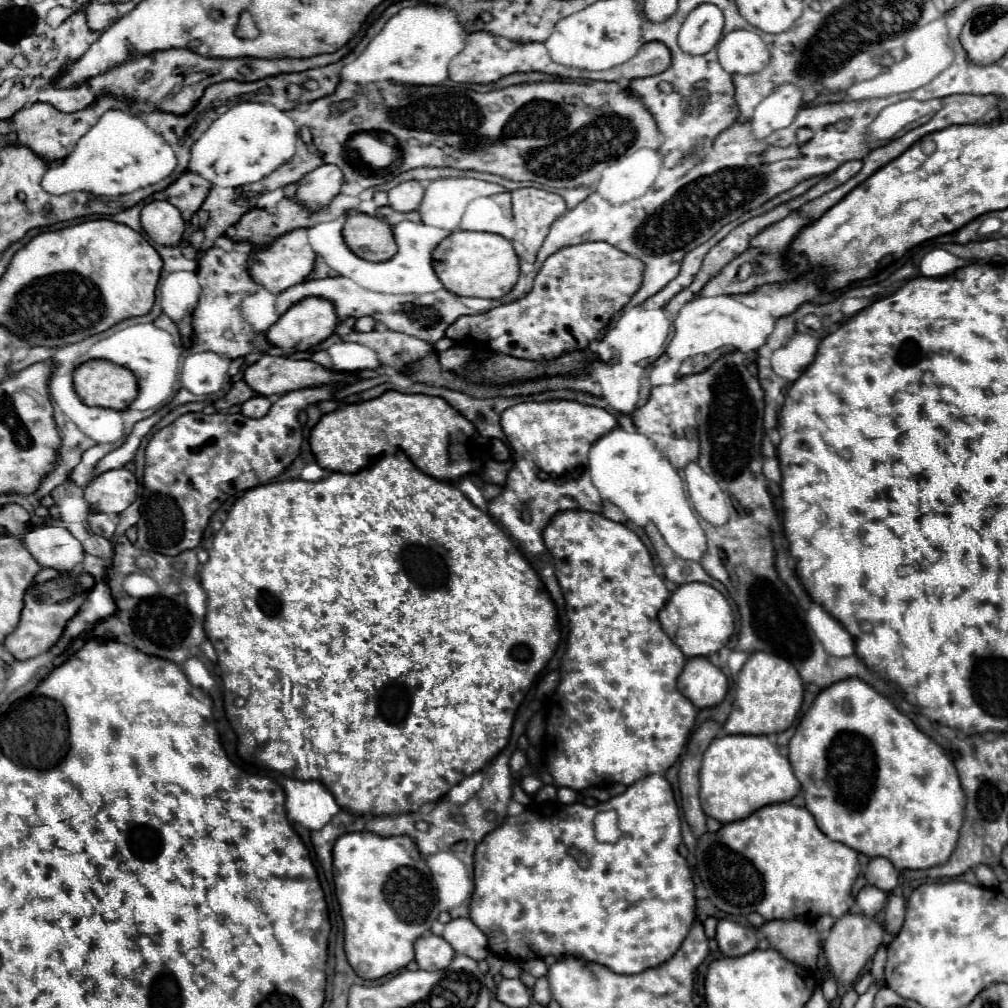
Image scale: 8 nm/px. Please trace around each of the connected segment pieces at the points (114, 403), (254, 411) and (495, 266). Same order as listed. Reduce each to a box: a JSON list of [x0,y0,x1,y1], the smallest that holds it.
[[73,359,137,411],[241,395,271,417],[433,231,519,299]]

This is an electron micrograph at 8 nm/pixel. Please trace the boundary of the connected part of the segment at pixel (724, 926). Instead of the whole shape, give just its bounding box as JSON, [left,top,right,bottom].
[715,919,757,957]

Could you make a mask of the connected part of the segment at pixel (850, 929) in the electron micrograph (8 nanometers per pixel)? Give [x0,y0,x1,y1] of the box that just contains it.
[823,913,885,985]

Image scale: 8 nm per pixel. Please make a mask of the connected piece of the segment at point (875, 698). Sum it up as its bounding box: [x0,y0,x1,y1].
[787,679,965,869]

